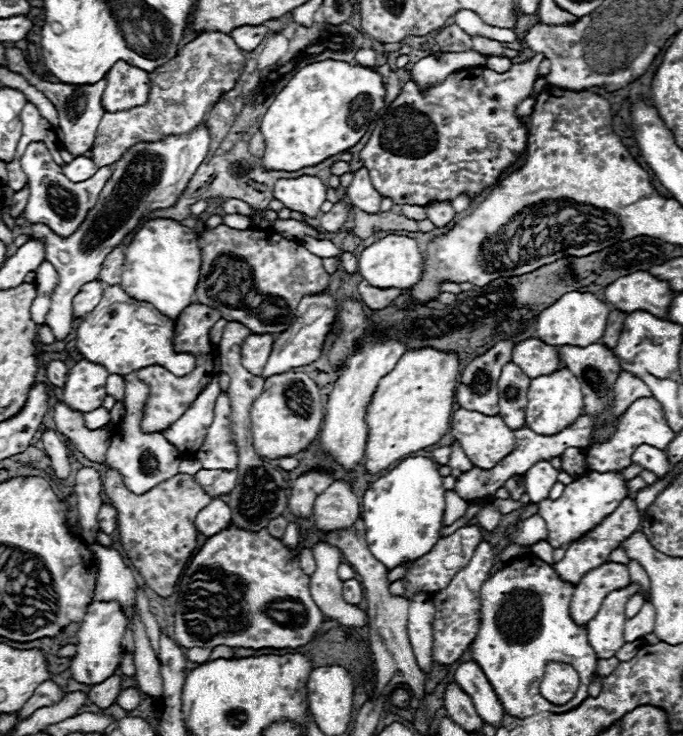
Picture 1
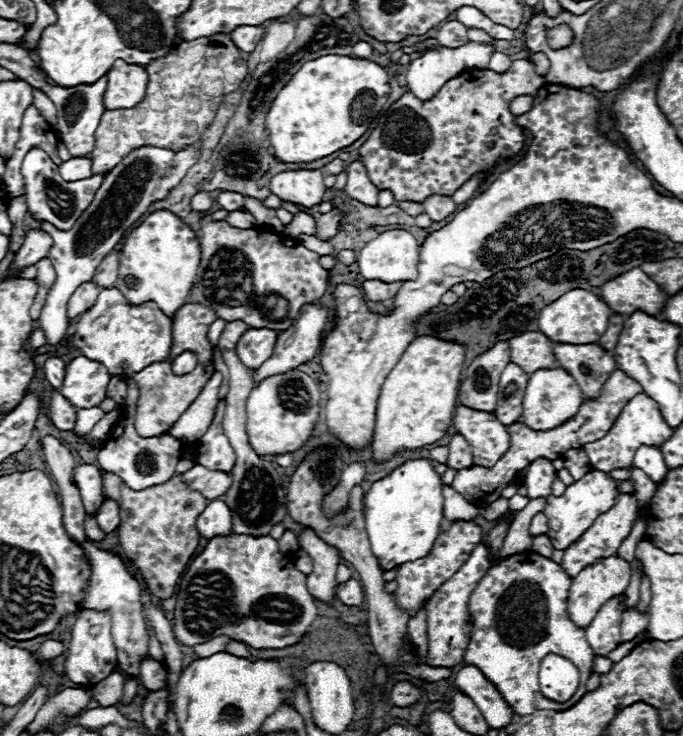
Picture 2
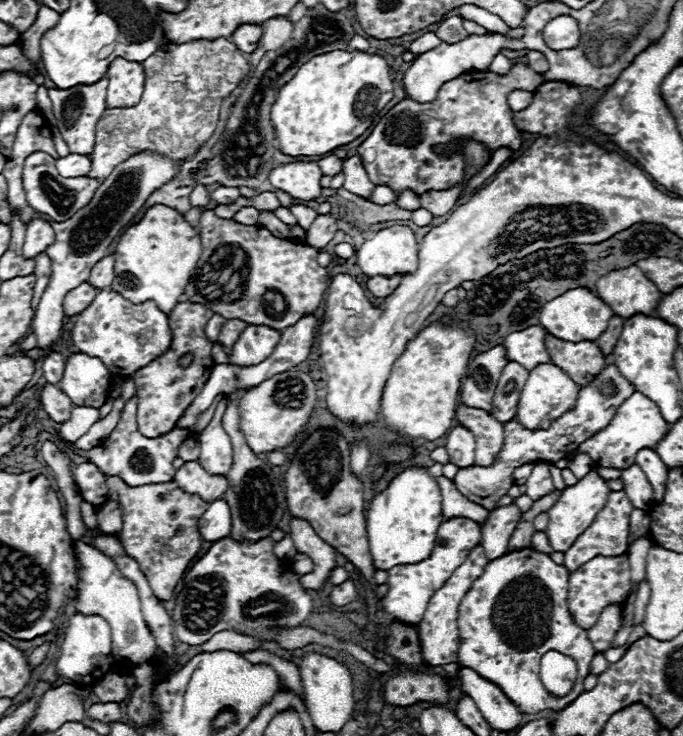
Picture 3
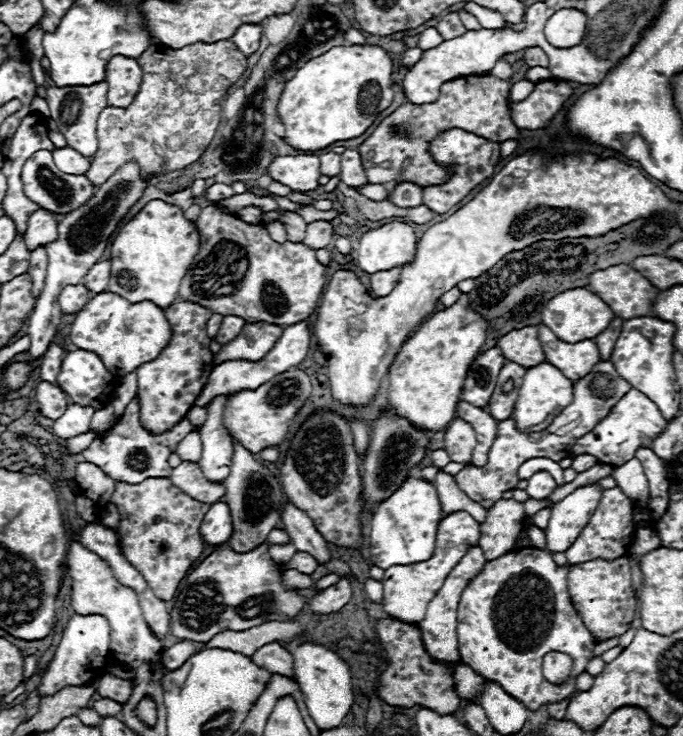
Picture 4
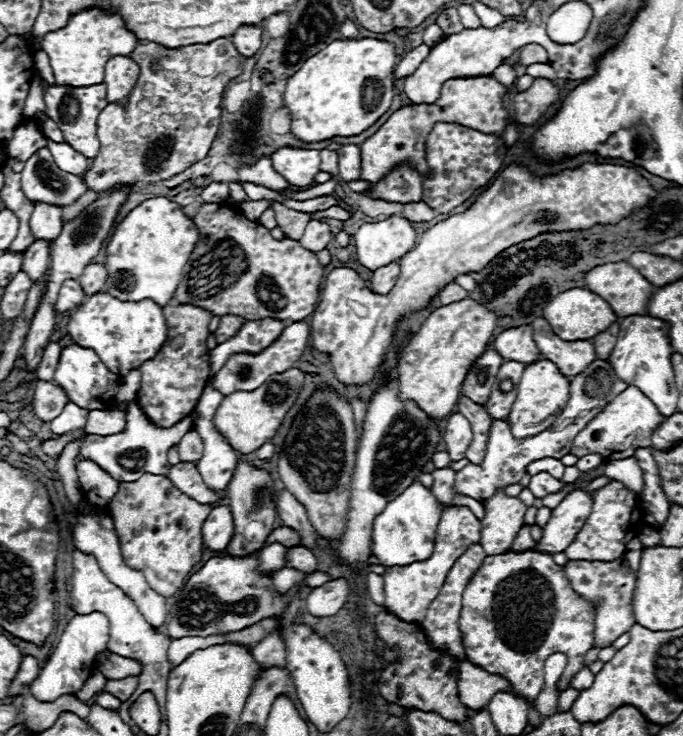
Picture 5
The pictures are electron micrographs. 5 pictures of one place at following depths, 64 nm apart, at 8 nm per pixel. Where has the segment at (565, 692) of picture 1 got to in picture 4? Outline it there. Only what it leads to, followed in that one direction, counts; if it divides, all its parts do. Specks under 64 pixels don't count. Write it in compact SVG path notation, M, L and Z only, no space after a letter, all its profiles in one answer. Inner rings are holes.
M550 652L544 656L542 662L542 674L550 684L560 684L566 680L566 676L570 674L572 668L572 660L568 654L562 652Z

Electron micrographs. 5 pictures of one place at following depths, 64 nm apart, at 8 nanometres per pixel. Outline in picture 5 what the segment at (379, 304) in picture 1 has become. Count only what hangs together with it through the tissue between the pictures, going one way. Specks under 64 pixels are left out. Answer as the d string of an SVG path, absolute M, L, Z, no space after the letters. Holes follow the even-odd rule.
M398 262L386 264L386 268L374 270L372 280L370 280L370 288L378 294L388 294L392 290L392 286L396 284L398 274L400 274L400 264Z

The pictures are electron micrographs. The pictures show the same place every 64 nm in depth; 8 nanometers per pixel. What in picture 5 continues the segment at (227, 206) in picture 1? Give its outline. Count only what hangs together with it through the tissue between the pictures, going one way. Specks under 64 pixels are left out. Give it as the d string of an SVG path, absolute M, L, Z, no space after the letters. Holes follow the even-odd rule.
M212 182L210 186L200 190L200 198L204 202L206 200L218 200L218 204L220 204L228 198L228 194L230 194L230 190L228 190L228 184L224 184L224 182Z

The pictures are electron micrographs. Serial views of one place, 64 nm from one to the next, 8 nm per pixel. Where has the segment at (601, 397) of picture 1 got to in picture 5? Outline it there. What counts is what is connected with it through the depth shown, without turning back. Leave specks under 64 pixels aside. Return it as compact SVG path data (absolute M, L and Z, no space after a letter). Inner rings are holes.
M544 316L534 318L530 326L534 330L534 342L538 344L542 356L554 362L562 374L576 376L596 360L594 344L590 340L562 340L554 334Z

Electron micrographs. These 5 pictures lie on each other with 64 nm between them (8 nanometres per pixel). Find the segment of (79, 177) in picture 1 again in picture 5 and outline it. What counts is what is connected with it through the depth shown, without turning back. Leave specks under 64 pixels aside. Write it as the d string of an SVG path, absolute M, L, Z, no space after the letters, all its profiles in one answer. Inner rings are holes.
M46 138L46 142L48 142L48 148L50 148L58 168L62 168L64 172L70 172L70 174L82 174L88 170L90 160L86 156L82 156L80 152L76 152L70 144L54 142L50 138Z

